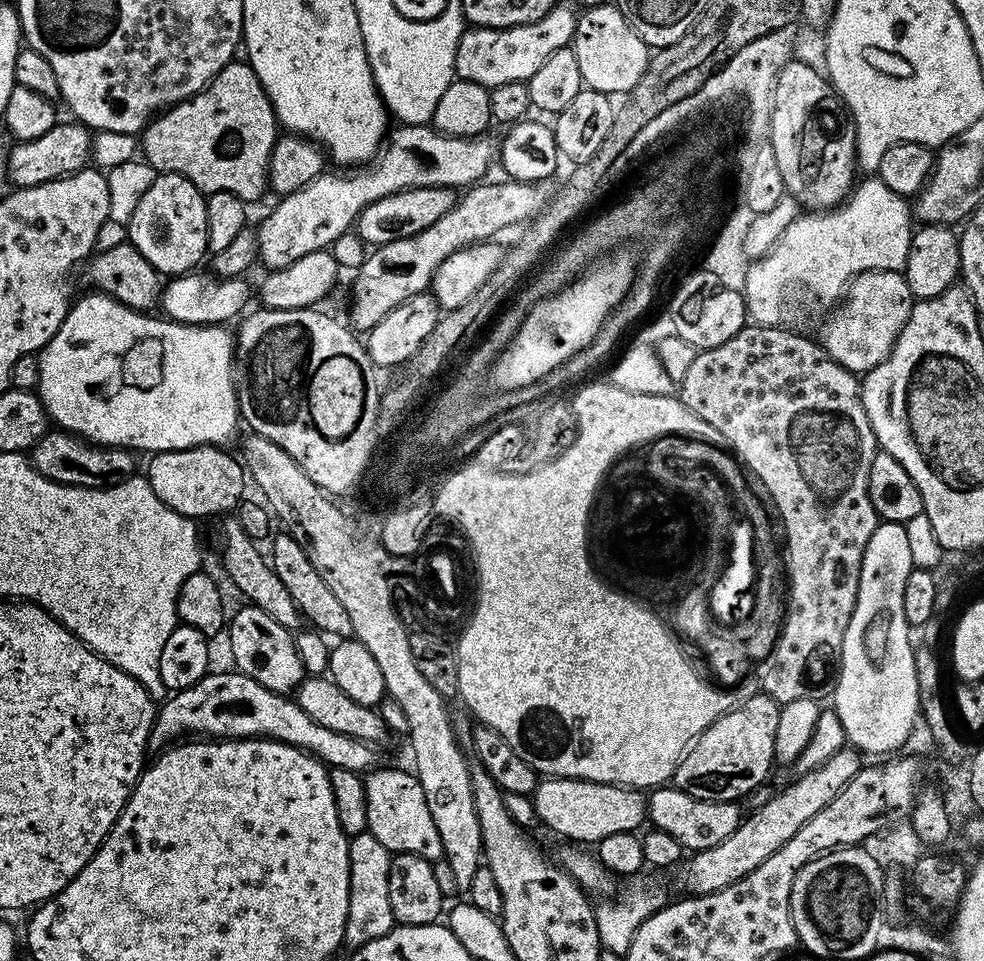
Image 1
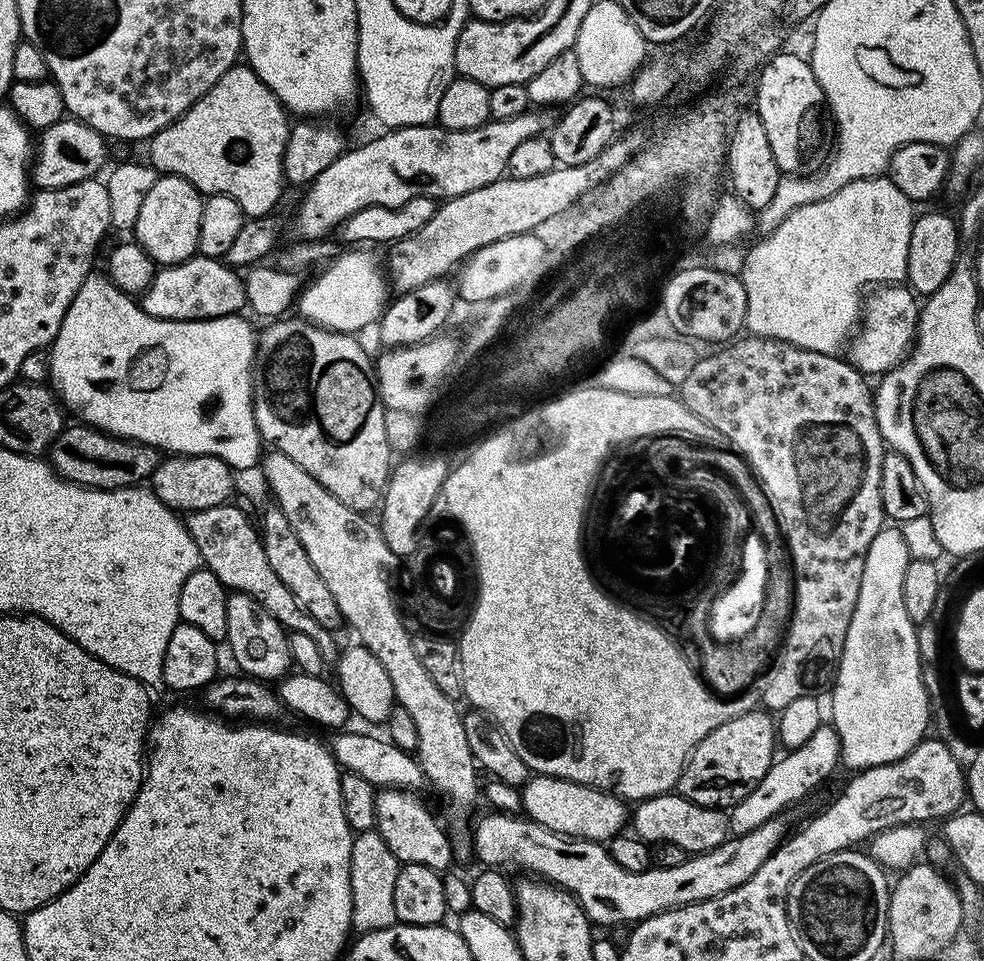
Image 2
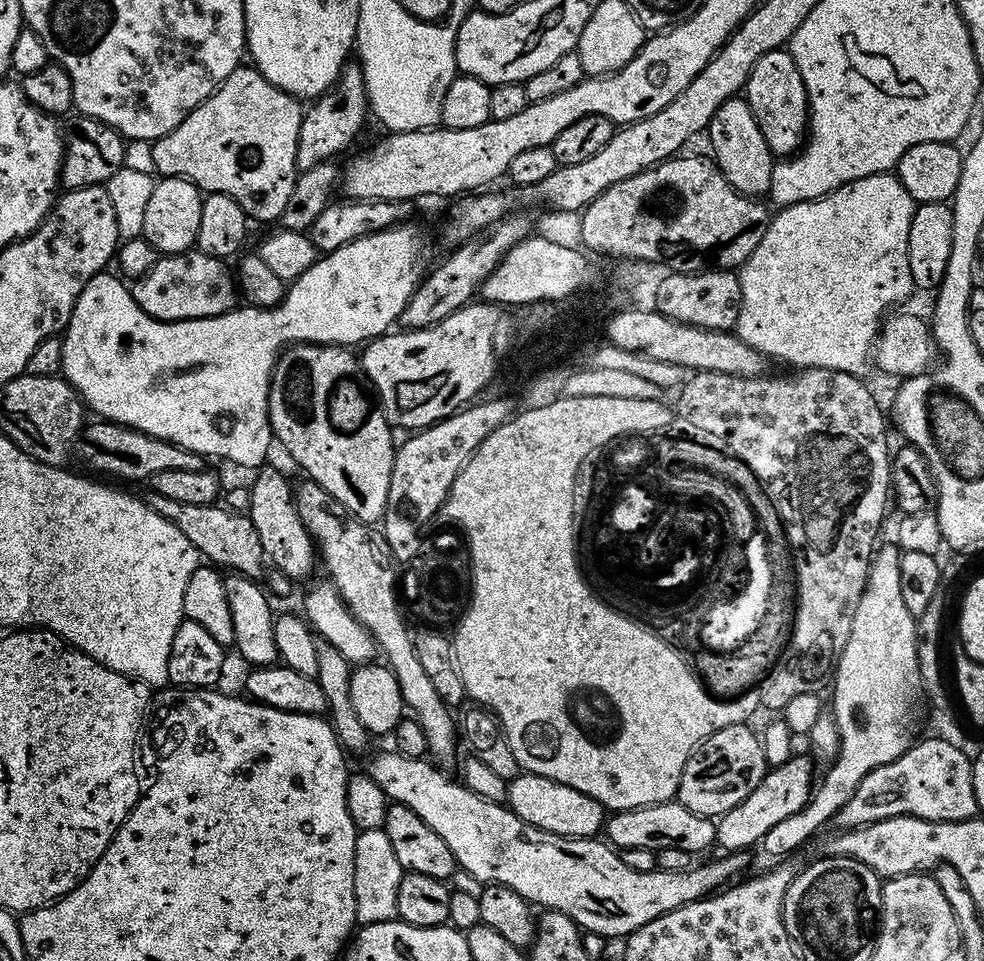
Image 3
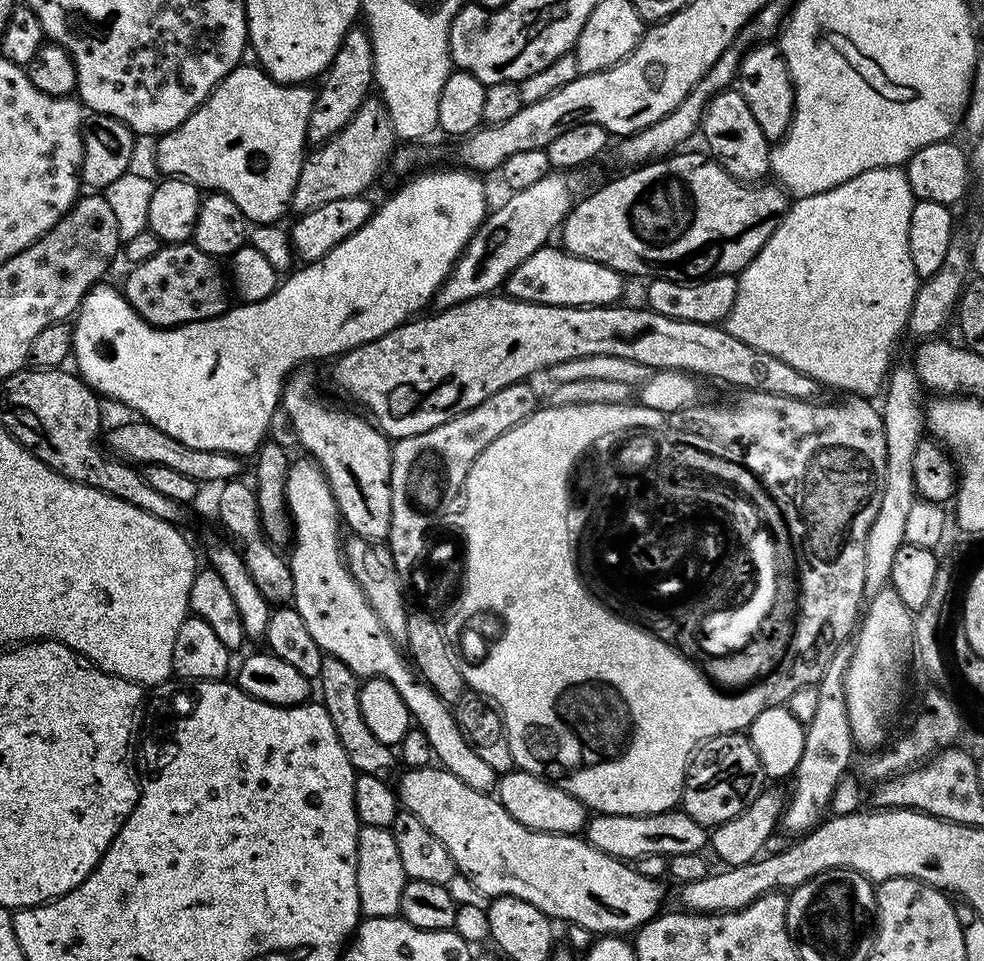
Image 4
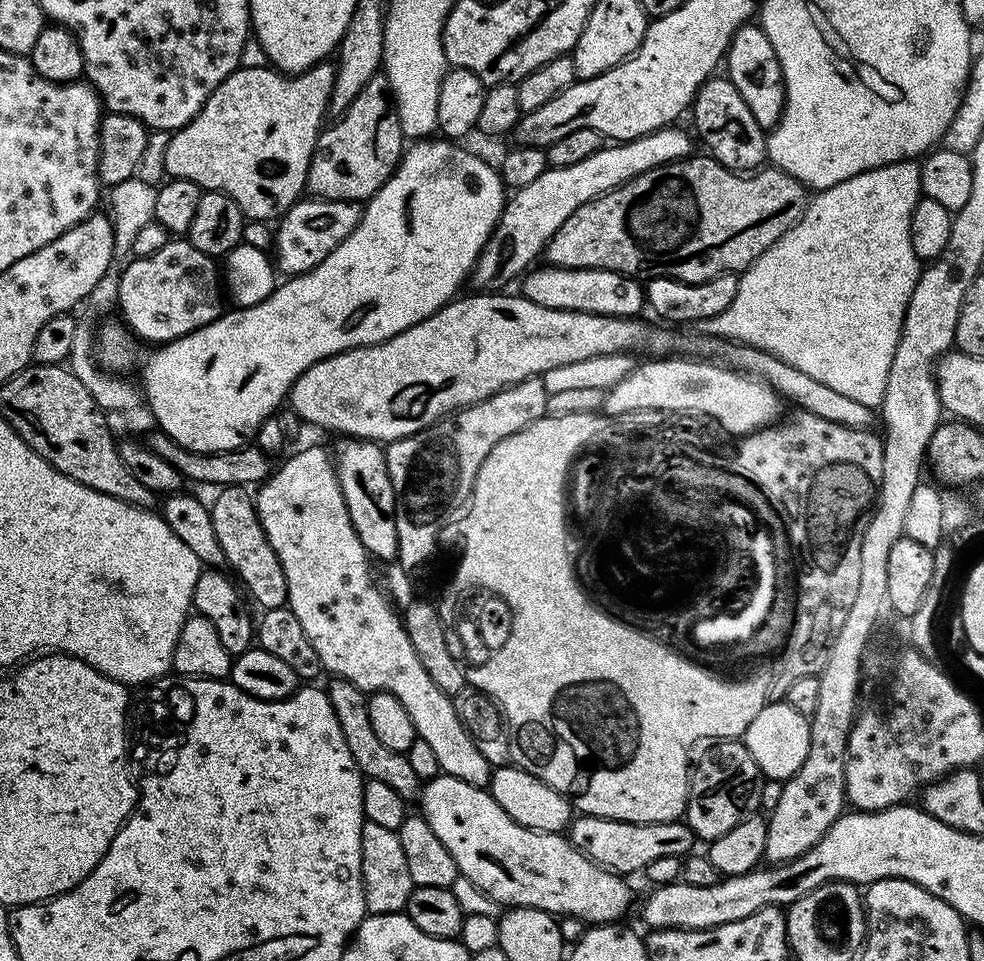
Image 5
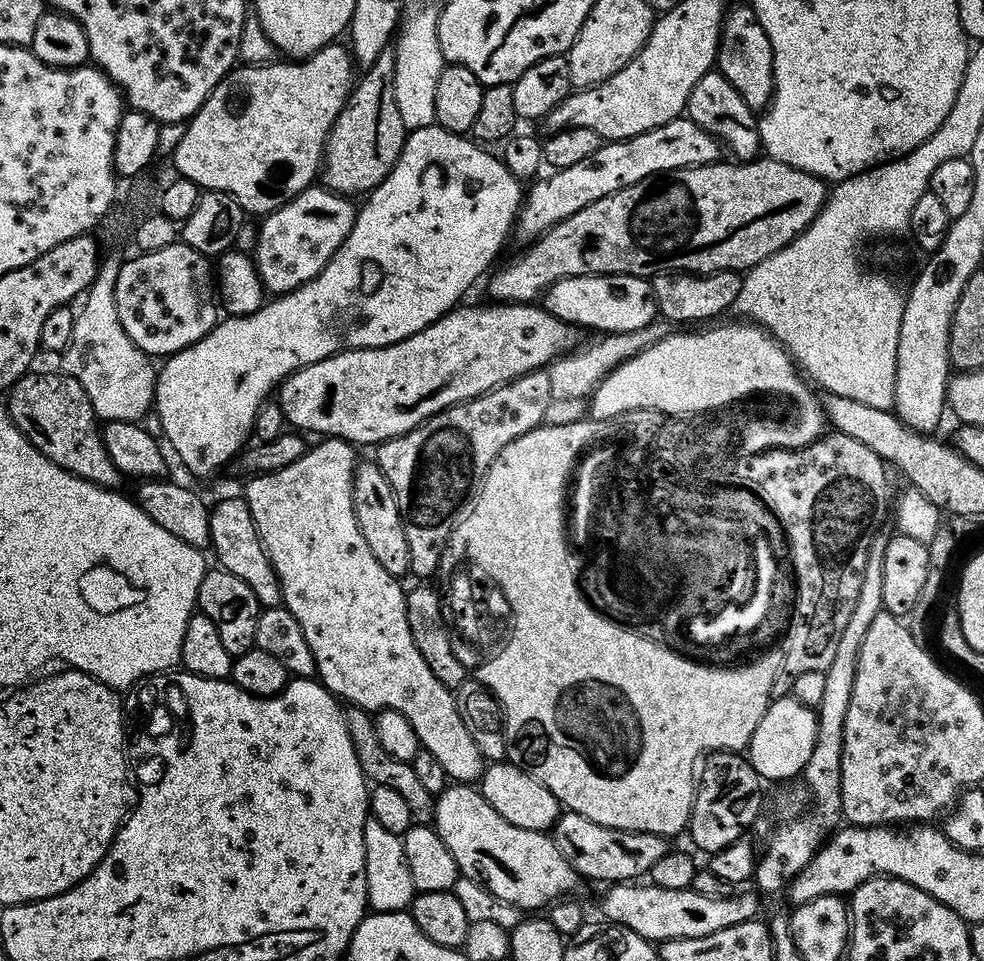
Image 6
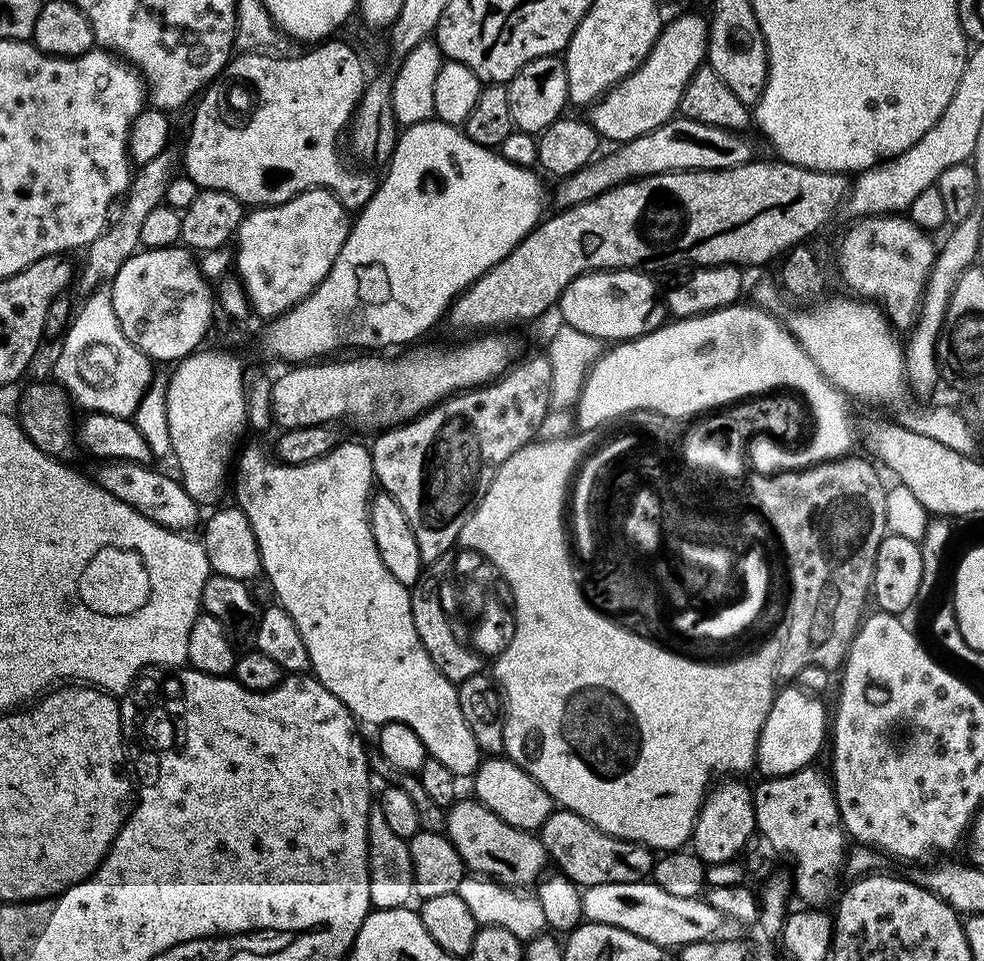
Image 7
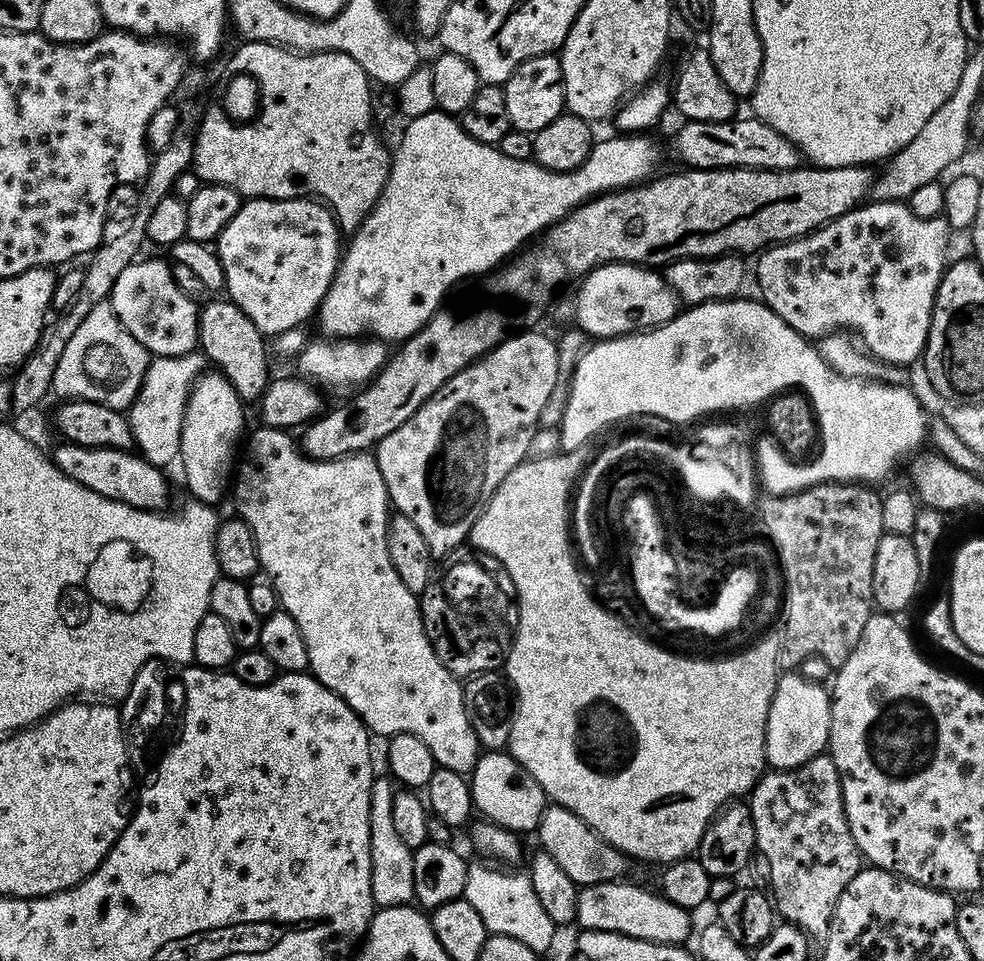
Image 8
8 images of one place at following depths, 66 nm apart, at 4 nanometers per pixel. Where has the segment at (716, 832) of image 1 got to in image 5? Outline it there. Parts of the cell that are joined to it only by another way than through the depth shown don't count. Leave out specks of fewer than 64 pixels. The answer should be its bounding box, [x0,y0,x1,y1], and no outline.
[566,814,694,874]

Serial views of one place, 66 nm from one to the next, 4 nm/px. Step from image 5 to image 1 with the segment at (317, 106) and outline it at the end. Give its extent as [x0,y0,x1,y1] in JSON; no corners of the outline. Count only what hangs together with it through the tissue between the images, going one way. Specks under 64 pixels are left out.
[142,62,277,202]

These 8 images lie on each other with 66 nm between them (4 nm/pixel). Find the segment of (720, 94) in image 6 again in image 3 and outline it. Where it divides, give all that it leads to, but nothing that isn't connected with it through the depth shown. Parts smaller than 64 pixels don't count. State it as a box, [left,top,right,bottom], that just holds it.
[707,98,774,197]

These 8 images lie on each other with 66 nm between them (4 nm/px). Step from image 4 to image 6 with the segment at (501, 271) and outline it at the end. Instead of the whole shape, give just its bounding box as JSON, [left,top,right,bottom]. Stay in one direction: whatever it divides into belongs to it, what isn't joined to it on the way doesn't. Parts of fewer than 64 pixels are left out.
[514,116,724,246]

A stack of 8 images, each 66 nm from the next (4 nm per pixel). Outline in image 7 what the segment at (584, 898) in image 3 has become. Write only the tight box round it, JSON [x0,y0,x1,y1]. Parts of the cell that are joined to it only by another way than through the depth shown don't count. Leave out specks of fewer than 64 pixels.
[446,798,546,890]

